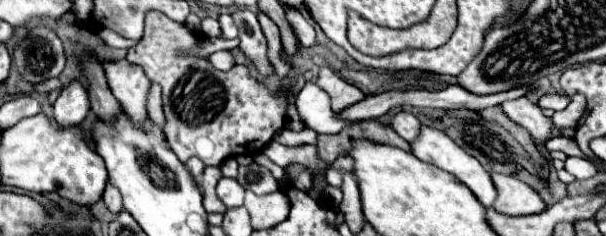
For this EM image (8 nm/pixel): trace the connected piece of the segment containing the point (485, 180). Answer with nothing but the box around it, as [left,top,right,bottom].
[411,125,497,207]

